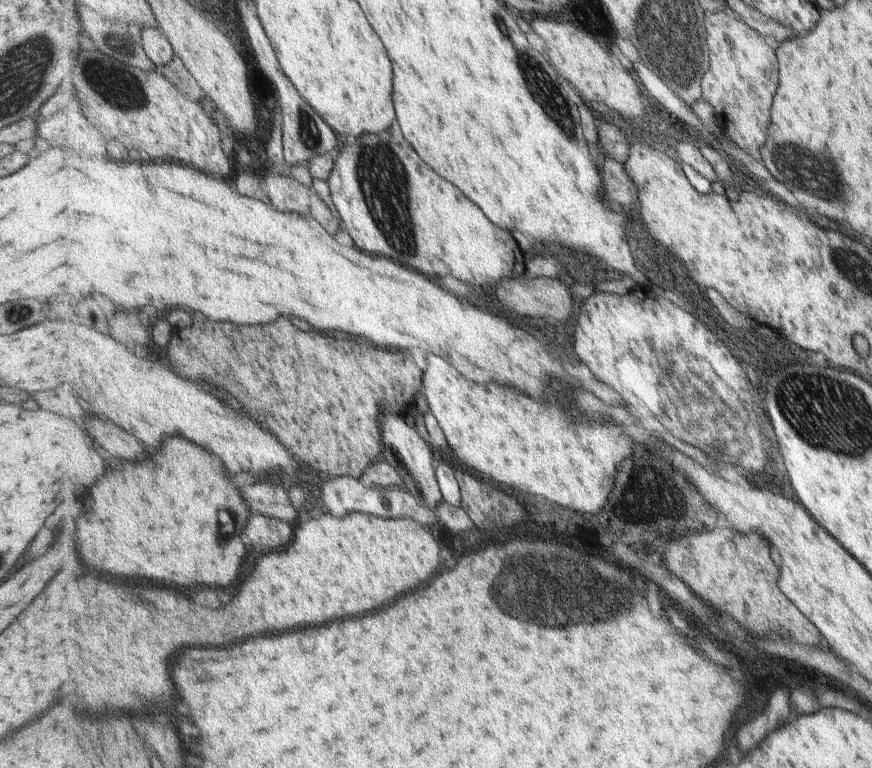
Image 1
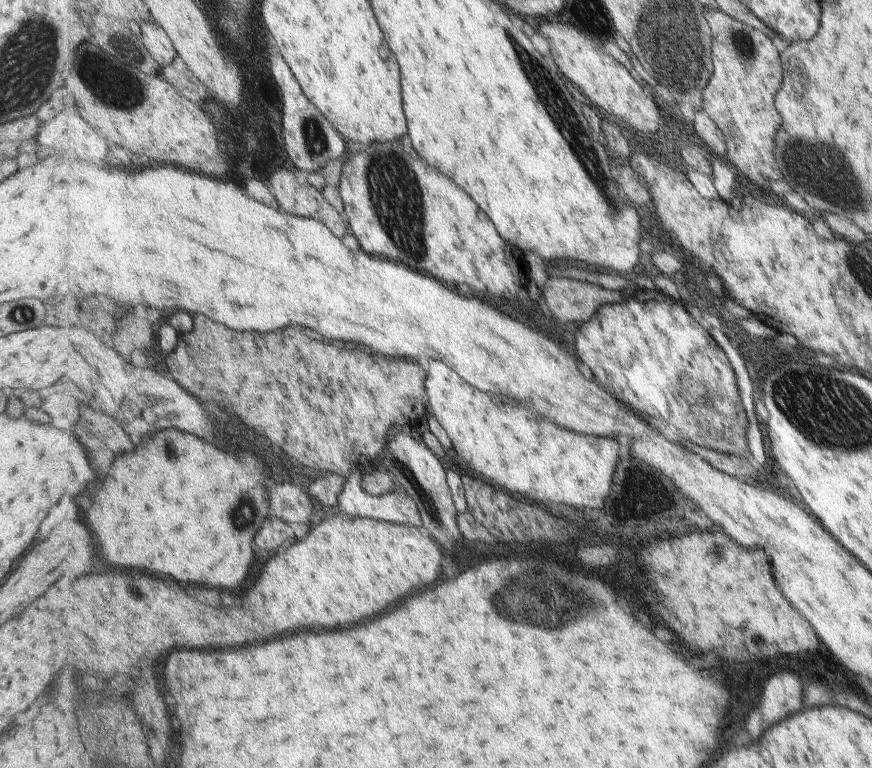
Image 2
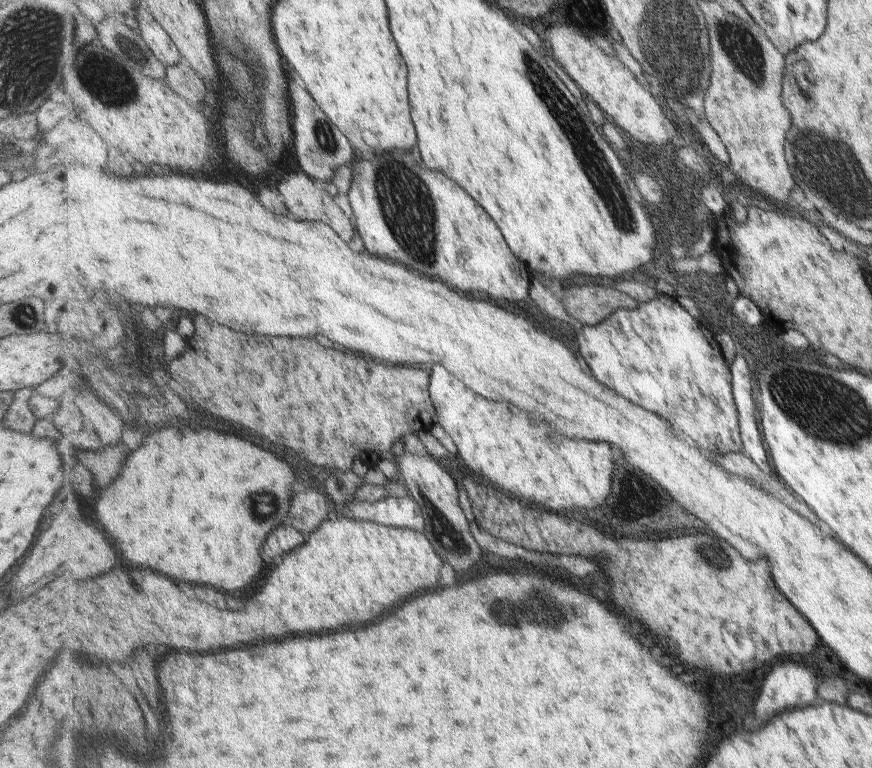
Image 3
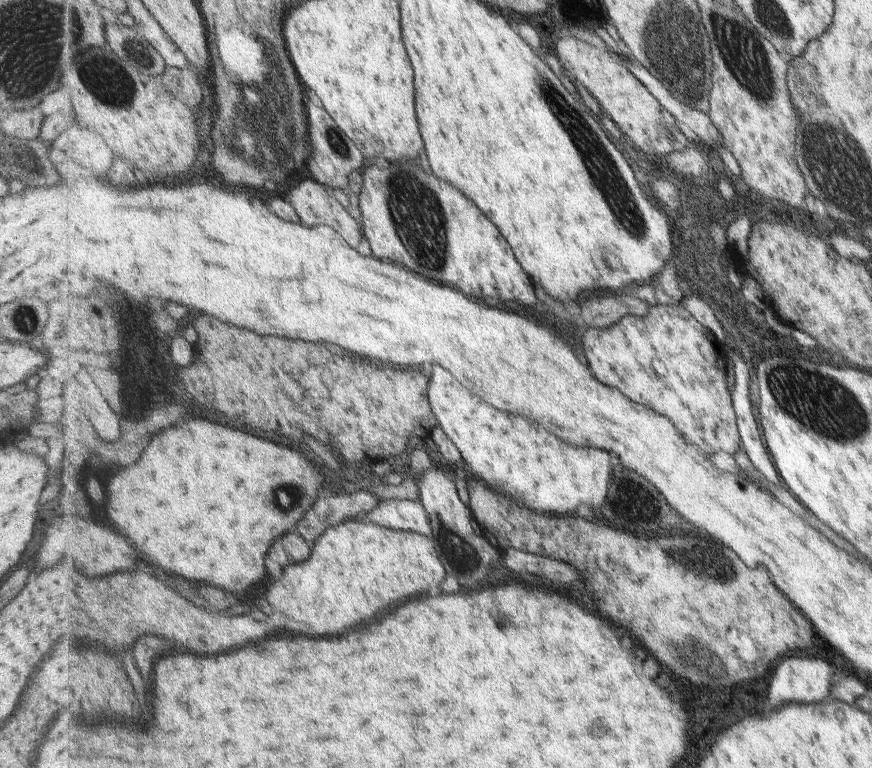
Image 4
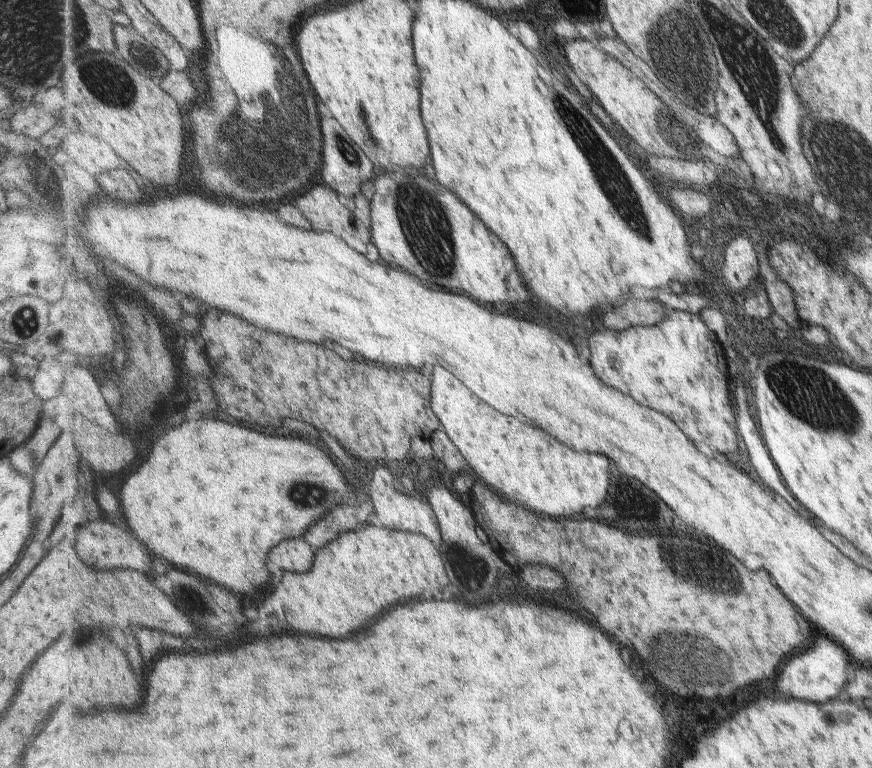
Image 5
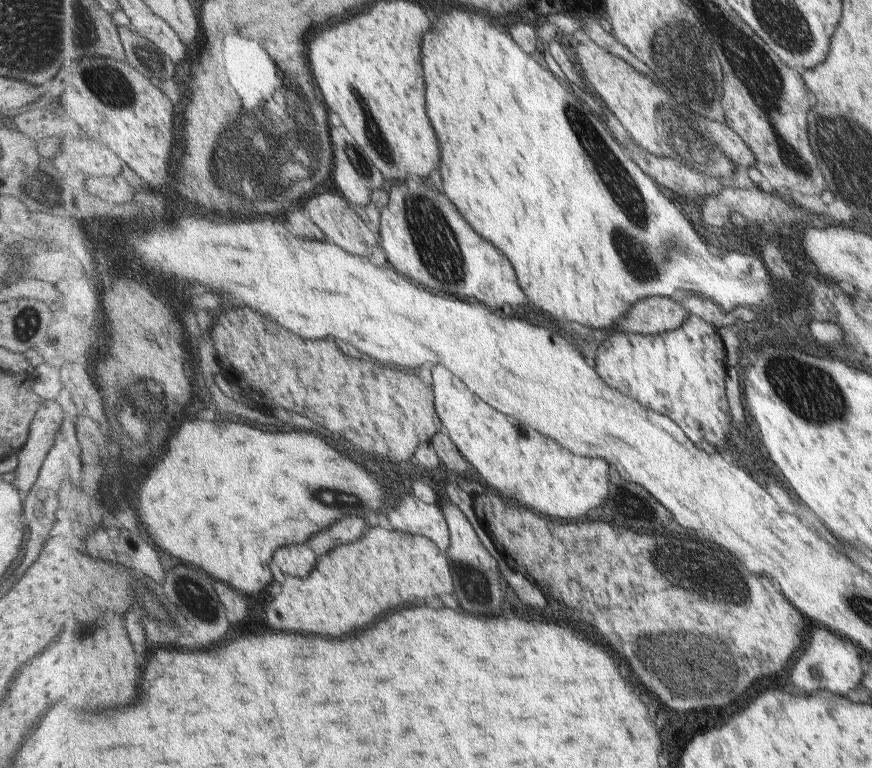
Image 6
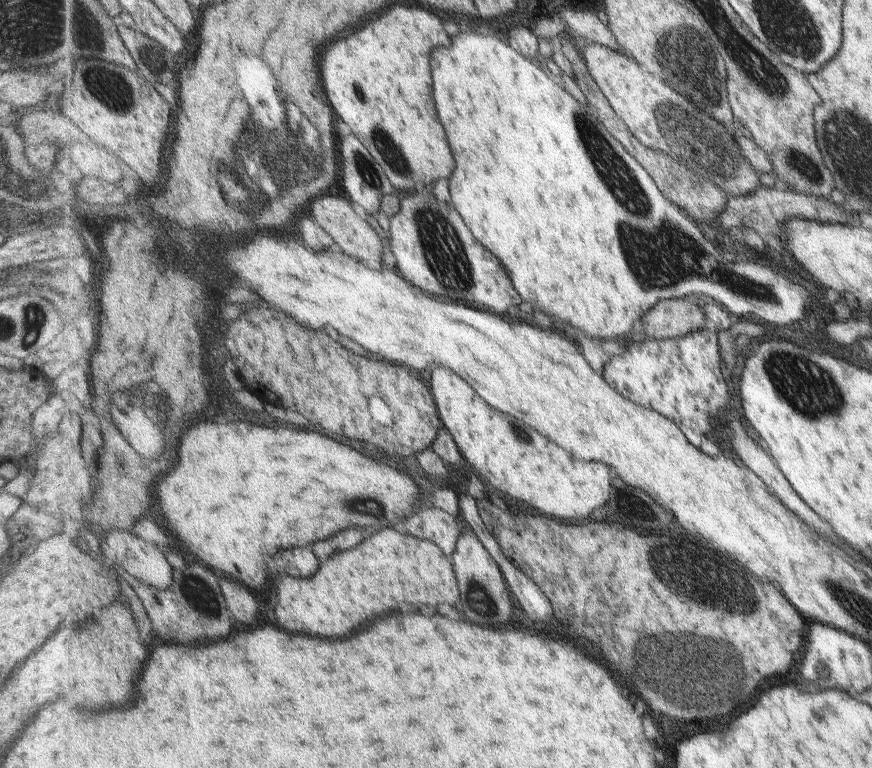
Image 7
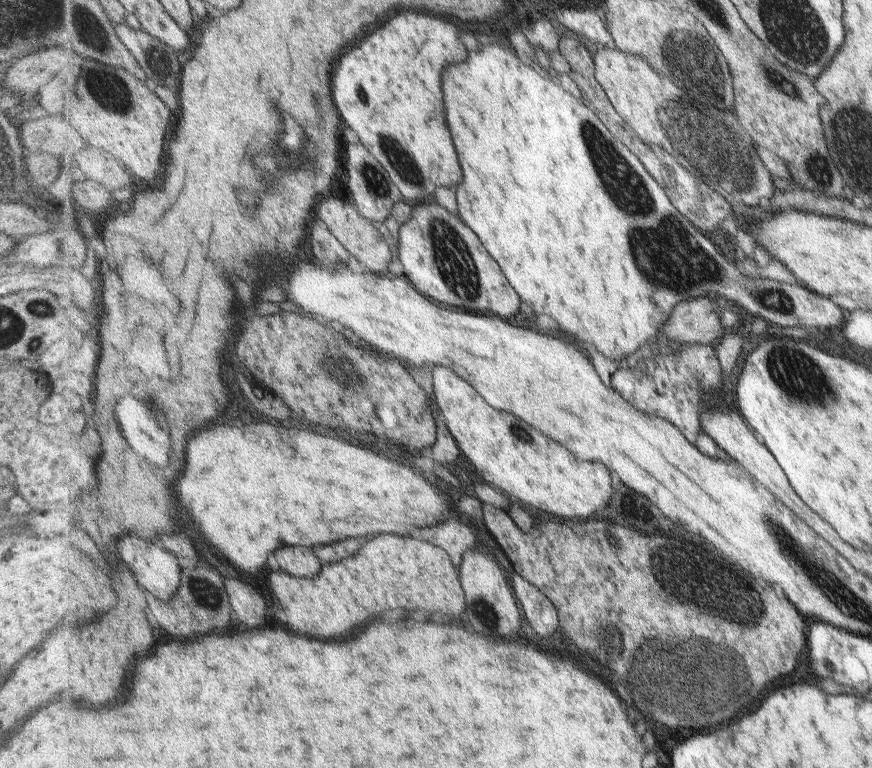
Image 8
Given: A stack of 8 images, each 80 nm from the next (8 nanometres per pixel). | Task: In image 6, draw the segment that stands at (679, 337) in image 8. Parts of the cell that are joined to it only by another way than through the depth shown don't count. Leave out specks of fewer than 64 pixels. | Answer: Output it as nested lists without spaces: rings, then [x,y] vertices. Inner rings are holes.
[[[651,297],[637,303],[618,326],[627,333],[658,335],[677,331],[691,316],[692,312],[675,298]]]

